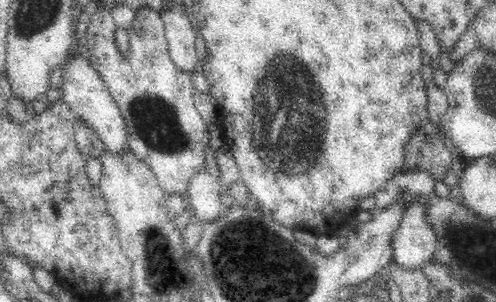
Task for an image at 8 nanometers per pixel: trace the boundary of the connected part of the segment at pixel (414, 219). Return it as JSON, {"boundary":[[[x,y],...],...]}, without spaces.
{"boundary":[[[412,202],[391,238],[391,261],[401,269],[421,269],[432,258],[437,238],[425,221],[423,205]]]}

